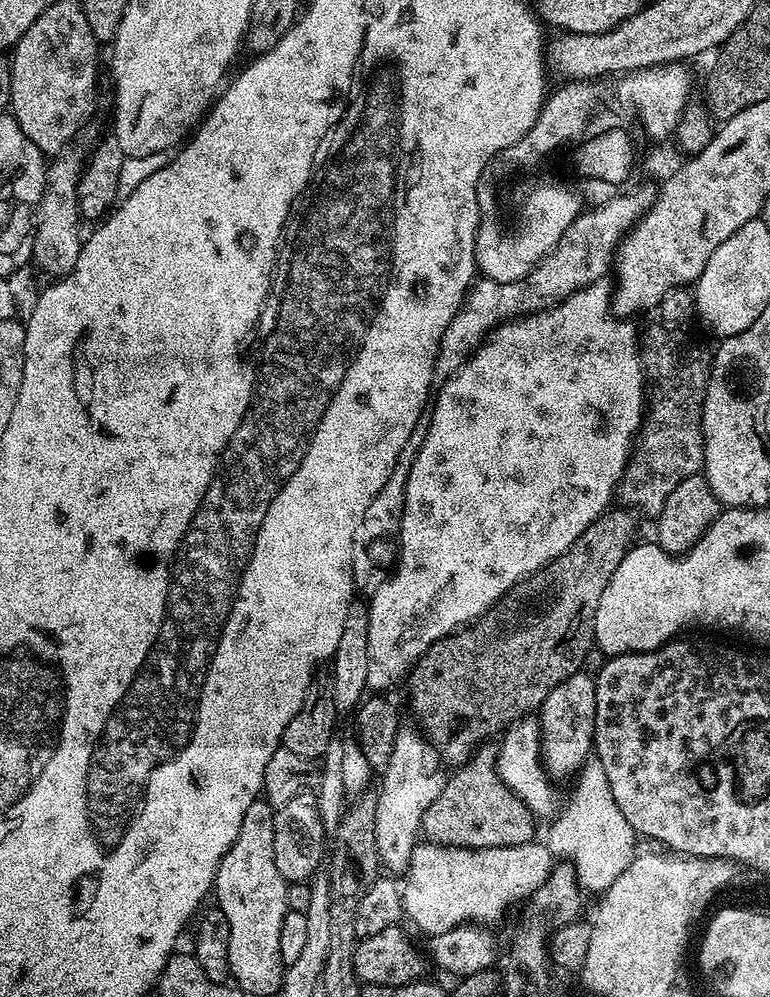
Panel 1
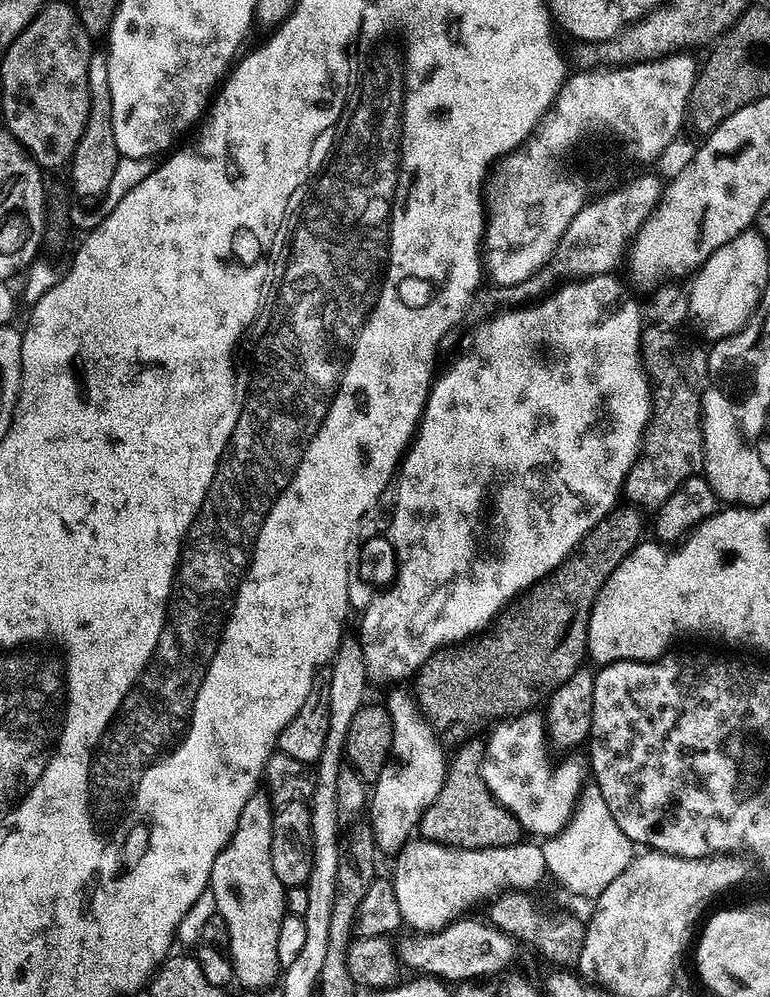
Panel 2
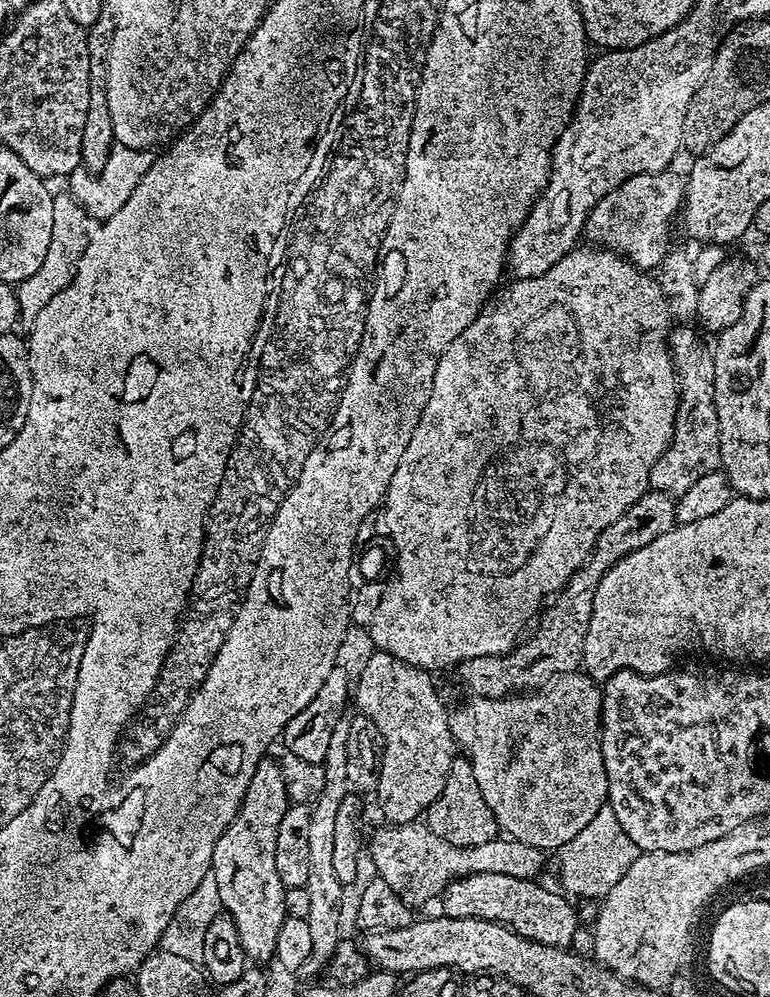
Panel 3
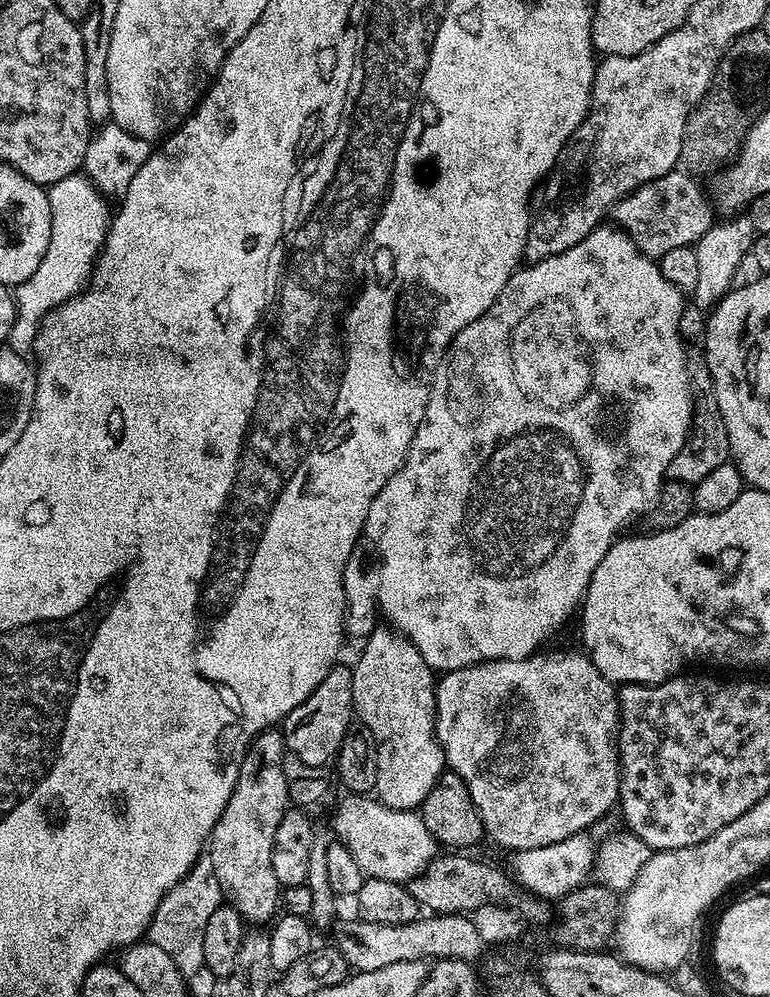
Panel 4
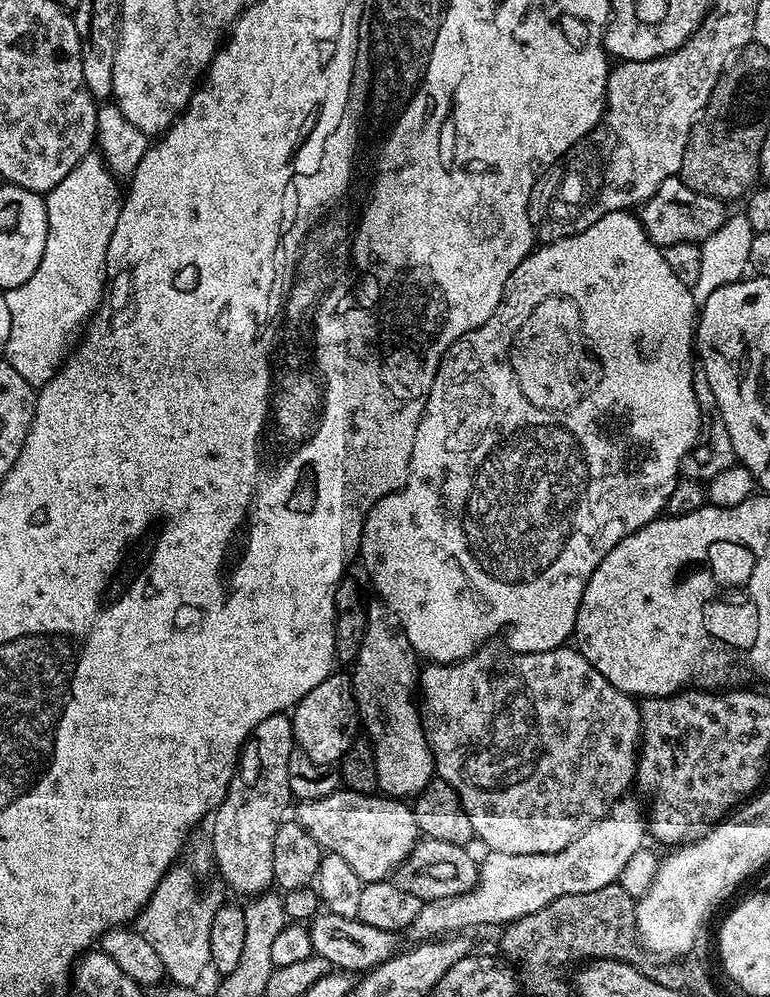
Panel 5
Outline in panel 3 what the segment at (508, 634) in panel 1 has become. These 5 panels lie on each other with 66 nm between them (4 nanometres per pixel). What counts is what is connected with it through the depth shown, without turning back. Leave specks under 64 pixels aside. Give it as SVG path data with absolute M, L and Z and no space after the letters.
M649 490L638 498L638 502L634 506L630 506L626 510L626 514L622 514L622 518L610 522L610 526L606 526L606 530L602 530L602 534L596 539L596 544L592 547L592 552L586 558L584 565L568 579L559 595L539 613L540 625L537 626L536 633L533 636L525 635L512 651L505 652L503 656L470 658L459 665L460 680L472 691L469 693L473 697L485 696L486 698L523 694L545 687L557 678L565 676L567 672L577 671L584 658L586 630L590 622L592 599L594 598L594 590L598 590L598 582L602 582L604 572L610 570L610 566L614 566L622 558L626 558L626 554L654 542L654 538L658 538L670 531L671 528L675 528L677 525L675 506L676 500L669 493Z

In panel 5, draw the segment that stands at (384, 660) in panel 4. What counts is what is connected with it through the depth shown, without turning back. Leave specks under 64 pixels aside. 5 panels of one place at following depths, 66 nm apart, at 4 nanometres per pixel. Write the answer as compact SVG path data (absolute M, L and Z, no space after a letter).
M383 602L375 603L366 608L365 634L350 668L352 692L356 695L359 719L372 735L370 743L372 752L376 755L376 782L379 791L393 798L415 798L434 778L432 751L428 745L428 737L424 735L420 709L414 699L418 688L418 657L388 605Z

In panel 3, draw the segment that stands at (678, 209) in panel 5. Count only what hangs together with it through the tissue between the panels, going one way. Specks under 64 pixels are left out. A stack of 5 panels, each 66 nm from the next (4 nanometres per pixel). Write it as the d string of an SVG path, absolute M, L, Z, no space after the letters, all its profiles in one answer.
M665 170L662 172L651 172L650 174L634 174L634 178L626 178L626 182L622 182L622 186L618 186L614 190L610 190L610 194L606 194L606 198L602 198L602 202L598 202L598 206L594 206L590 210L588 215L588 221L584 223L583 235L585 237L589 236L591 243L593 245L607 248L610 252L619 252L621 256L632 261L637 268L643 268L645 270L656 270L659 269L660 263L664 255L670 250L670 244L668 244L668 239L672 236L672 219L679 217L681 215L684 206L684 185L686 183L685 177L680 176L673 170Z

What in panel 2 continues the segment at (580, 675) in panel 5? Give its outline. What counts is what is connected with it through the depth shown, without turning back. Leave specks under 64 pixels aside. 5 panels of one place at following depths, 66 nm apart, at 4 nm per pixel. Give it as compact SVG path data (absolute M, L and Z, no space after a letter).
M529 710L497 723L500 725L486 737L486 759L480 764L480 776L492 797L507 808L525 833L540 836L536 838L549 838L563 831L571 822L582 788L580 779L586 776L586 768L583 763L568 764L564 768L564 777L556 773L548 757L550 735L546 720L538 713Z

